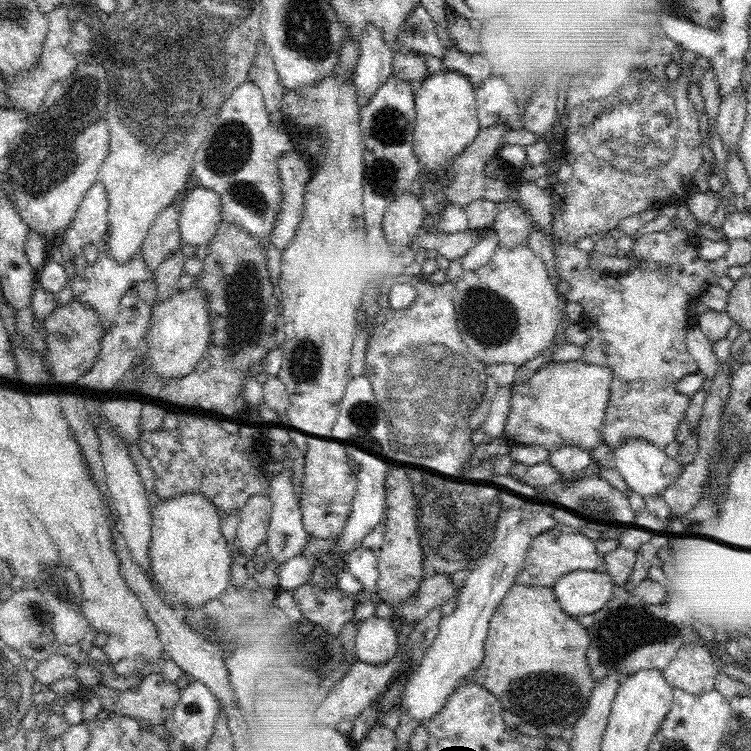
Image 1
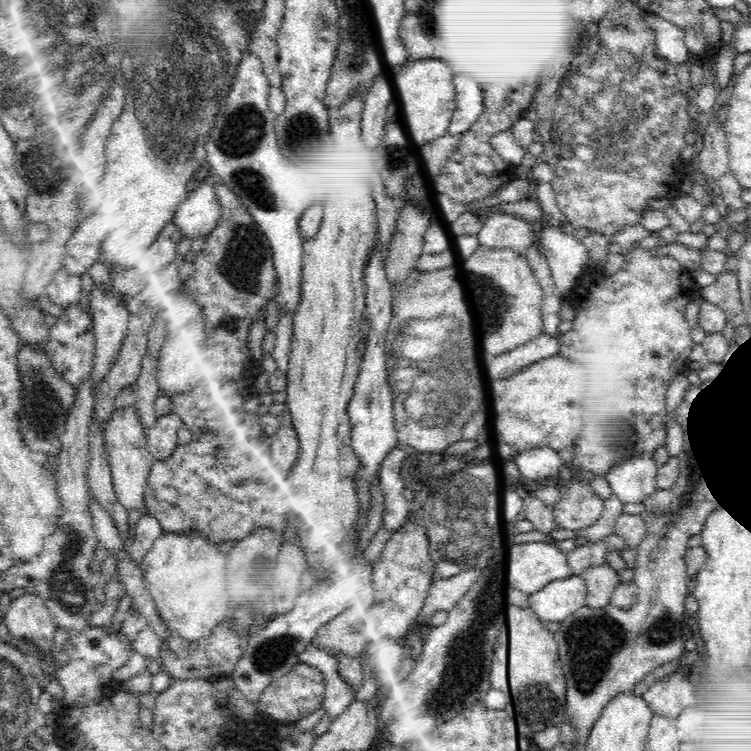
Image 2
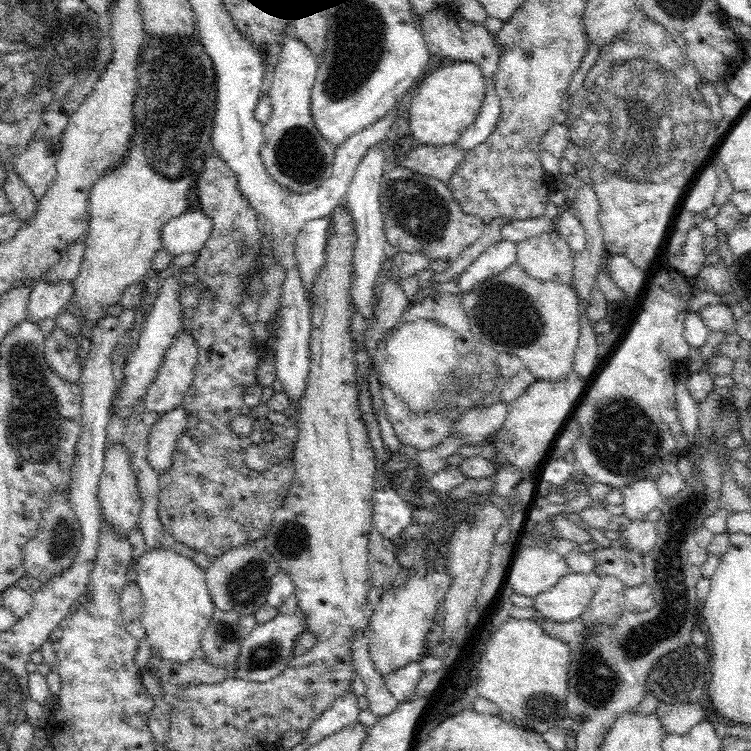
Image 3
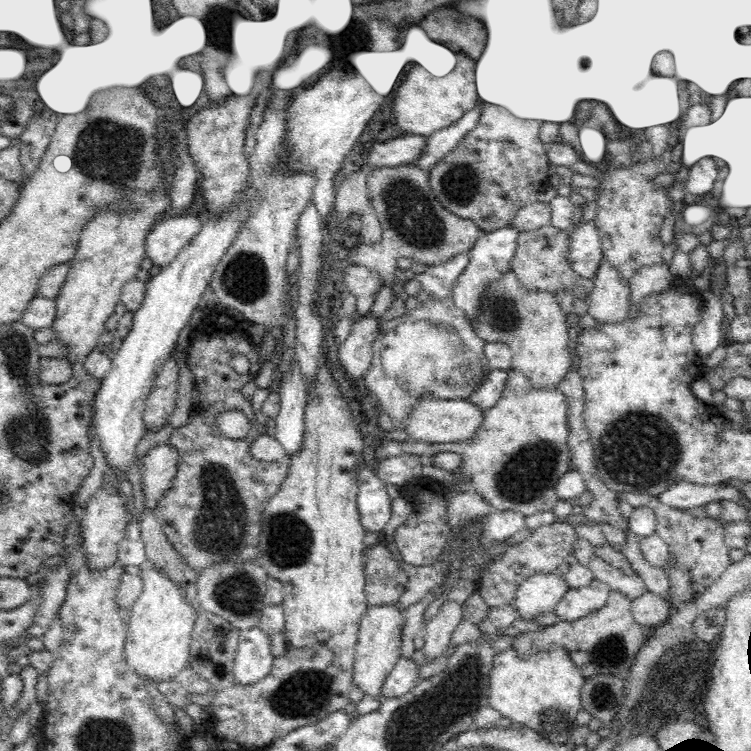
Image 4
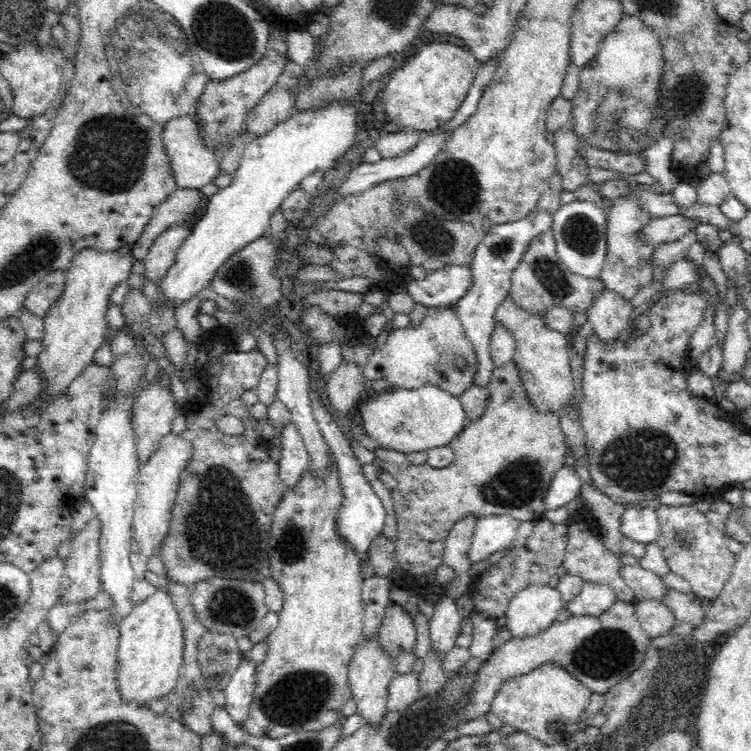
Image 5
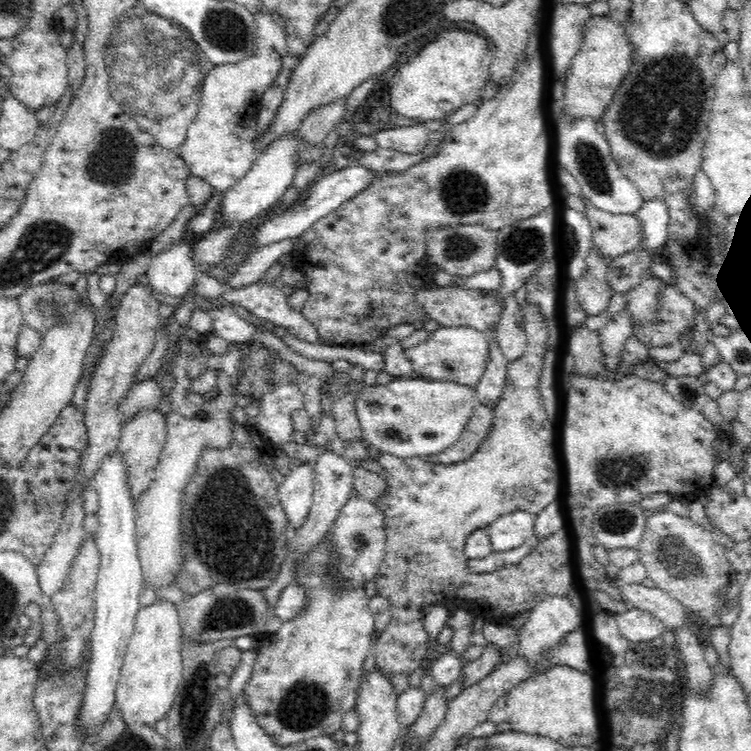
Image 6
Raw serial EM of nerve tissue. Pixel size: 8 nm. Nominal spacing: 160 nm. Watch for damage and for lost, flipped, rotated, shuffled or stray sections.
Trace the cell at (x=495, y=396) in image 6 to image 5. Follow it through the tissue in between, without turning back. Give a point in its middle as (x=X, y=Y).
(x=499, y=253)

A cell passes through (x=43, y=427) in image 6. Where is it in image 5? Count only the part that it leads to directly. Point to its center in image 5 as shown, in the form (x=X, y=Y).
(x=75, y=328)

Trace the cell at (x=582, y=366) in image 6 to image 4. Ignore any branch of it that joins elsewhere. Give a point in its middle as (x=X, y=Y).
(x=608, y=304)

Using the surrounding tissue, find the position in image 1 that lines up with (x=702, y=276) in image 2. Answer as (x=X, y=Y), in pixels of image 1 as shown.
(x=711, y=287)

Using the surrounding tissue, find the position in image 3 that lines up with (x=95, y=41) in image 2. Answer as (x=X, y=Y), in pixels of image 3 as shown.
(x=87, y=51)

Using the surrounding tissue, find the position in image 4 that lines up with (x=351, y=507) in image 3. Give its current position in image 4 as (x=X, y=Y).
(x=344, y=503)

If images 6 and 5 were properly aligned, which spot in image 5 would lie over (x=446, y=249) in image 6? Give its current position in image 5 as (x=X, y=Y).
(x=433, y=250)

